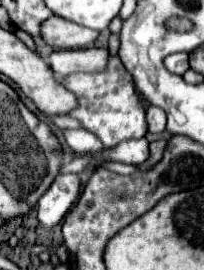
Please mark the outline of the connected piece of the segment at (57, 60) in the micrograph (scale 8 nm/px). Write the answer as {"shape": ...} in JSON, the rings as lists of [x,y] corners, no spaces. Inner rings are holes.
{"shape":[[[74,49],[74,51],[54,51],[46,61],[56,77],[66,77],[76,71],[102,71],[106,67],[106,49]]]}

